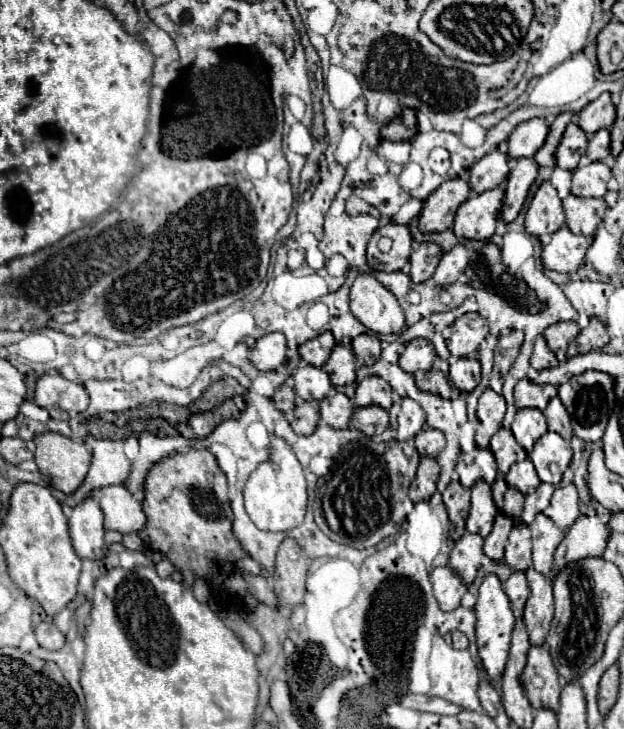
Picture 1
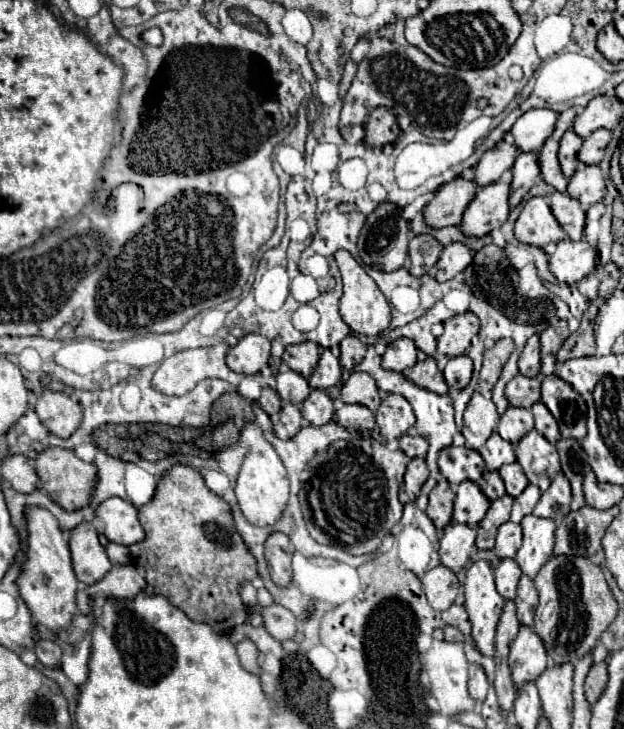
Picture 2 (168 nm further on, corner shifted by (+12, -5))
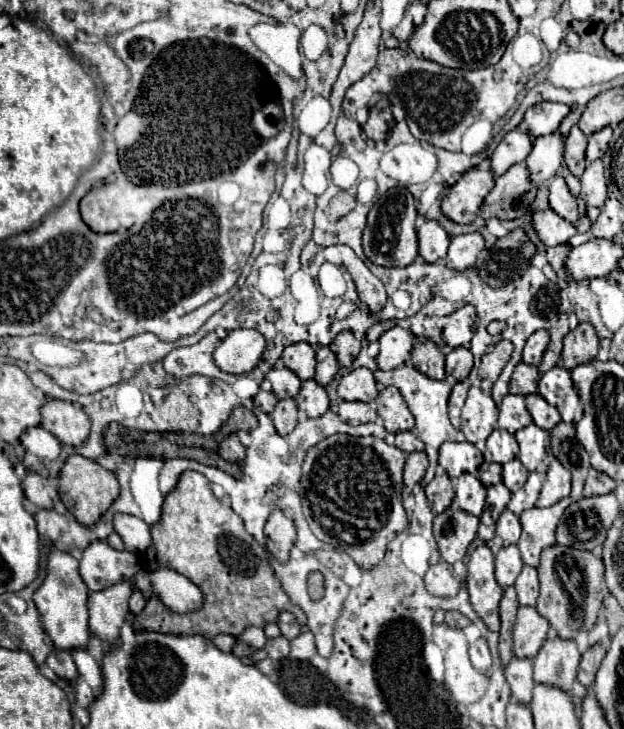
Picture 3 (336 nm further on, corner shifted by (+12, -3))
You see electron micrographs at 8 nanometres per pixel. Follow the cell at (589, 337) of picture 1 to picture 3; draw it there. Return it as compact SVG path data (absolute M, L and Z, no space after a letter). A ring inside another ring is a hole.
M582 322L576 330L564 336L564 350L562 350L562 366L572 370L580 364L594 360L598 354L598 336L592 324Z

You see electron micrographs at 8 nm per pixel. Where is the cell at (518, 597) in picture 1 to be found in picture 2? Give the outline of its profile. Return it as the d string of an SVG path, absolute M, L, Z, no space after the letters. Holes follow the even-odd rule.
M500 560L500 564L494 568L494 580L496 580L496 590L504 600L514 600L516 598L516 586L522 576L520 566L512 560Z

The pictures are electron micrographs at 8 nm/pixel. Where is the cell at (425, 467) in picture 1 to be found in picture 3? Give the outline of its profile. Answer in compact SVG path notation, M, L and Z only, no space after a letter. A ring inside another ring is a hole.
M412 452L412 454L406 458L403 471L403 498L406 498L413 491L416 484L424 478L426 468L428 468L428 456L424 456L424 452Z

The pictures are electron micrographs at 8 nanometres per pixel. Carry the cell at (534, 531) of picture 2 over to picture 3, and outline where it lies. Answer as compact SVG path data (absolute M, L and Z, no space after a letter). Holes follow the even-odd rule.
M564 498L548 508L530 508L520 514L522 536L518 540L518 548L522 552L522 560L528 566L538 566L540 552L548 546L554 546L554 532L560 516L564 514L570 498Z

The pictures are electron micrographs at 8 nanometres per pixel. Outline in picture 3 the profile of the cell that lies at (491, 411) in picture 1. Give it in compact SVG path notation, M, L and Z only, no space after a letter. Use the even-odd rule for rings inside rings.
M472 386L462 408L462 432L468 442L482 444L494 430L498 406L492 396L486 396L478 386Z

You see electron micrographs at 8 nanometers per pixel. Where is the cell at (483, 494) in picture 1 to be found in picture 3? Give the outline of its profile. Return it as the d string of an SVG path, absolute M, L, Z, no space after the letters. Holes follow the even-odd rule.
M462 474L456 478L454 488L456 488L456 498L454 498L456 506L466 512L472 512L474 516L480 516L486 500L486 488L482 486L482 482L472 474Z

